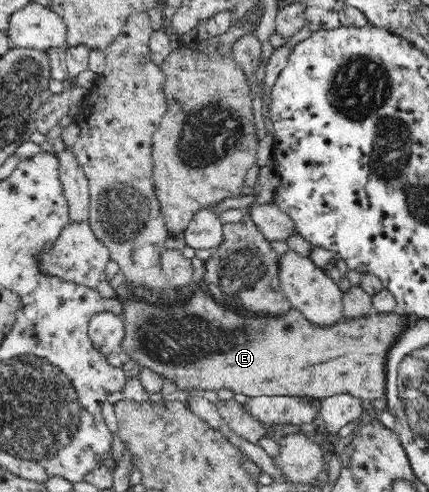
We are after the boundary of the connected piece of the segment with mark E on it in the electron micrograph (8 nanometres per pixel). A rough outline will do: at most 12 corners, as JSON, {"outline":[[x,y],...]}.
{"outline":[[199,291],[129,302],[120,351],[179,389],[386,397],[401,311],[319,326]]}

